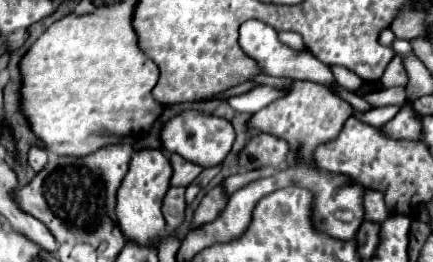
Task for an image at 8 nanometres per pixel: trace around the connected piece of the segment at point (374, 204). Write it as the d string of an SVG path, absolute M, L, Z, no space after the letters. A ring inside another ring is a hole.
M365 188L363 206L365 206L365 220L371 220L371 222L379 222L381 224L383 220L389 218L387 208L385 208L385 202L381 200L381 194L375 192L375 190Z

